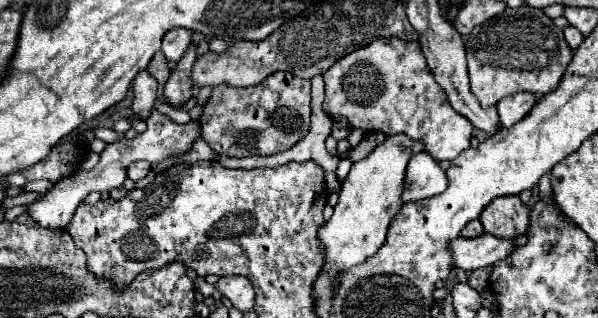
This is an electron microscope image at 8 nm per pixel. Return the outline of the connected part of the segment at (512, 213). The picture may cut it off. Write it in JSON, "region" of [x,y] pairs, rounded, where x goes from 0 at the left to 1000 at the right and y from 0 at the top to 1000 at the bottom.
{"region":[[[839,616],[823,629],[803,673],[809,723],[829,748],[860,755],[883,717],[886,654],[866,616]]]}

